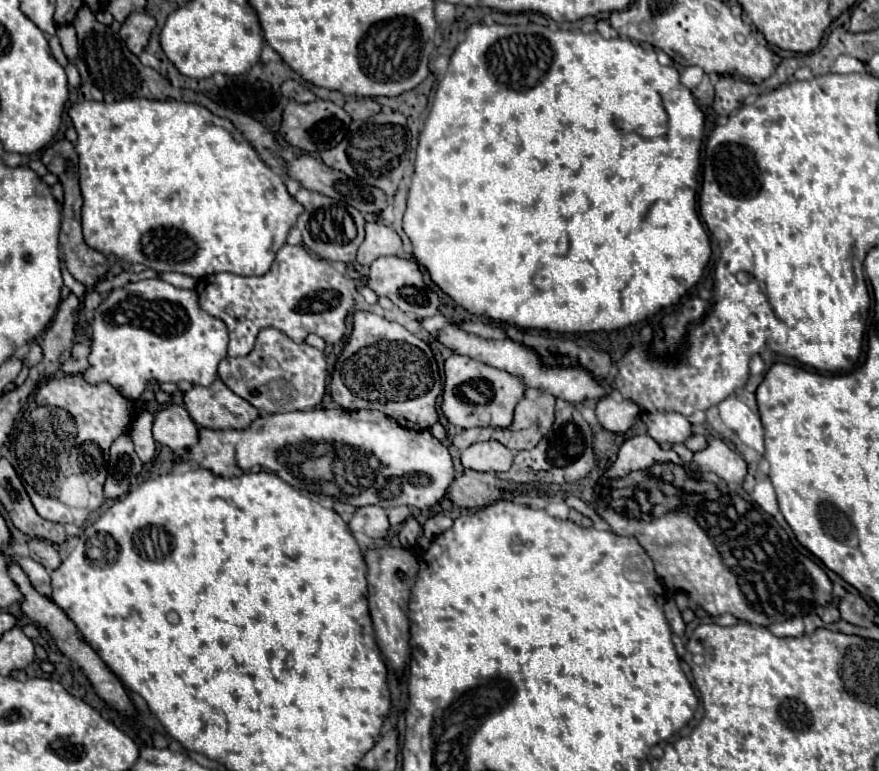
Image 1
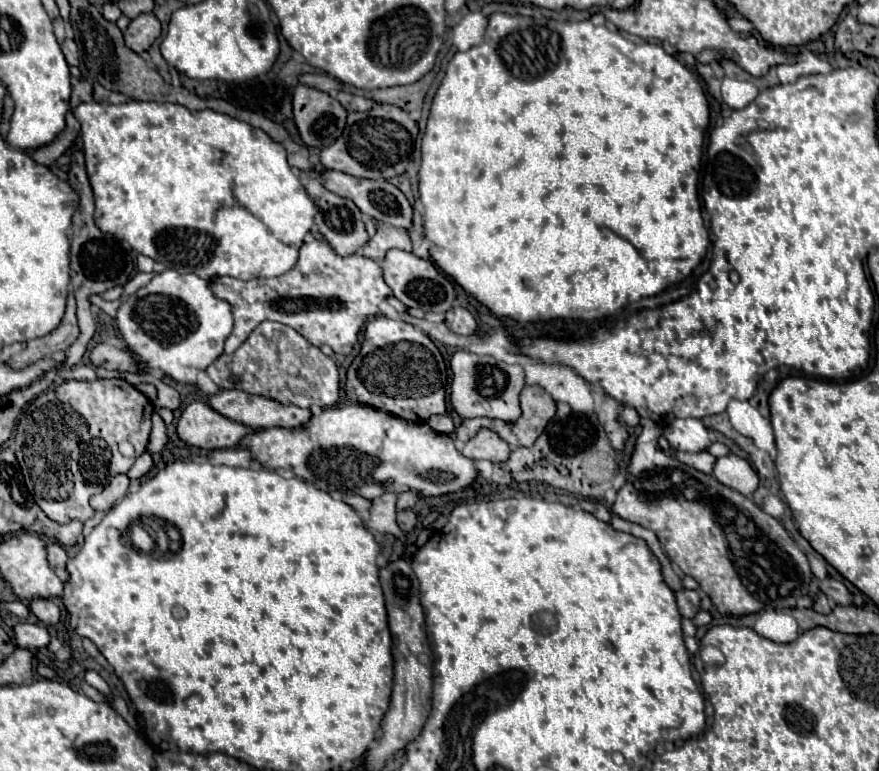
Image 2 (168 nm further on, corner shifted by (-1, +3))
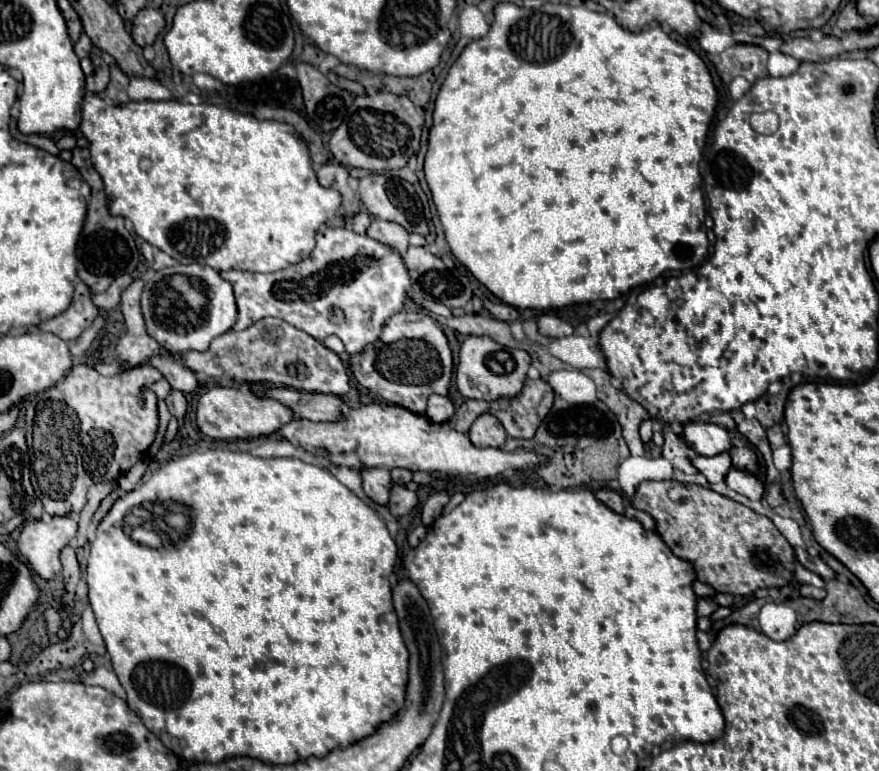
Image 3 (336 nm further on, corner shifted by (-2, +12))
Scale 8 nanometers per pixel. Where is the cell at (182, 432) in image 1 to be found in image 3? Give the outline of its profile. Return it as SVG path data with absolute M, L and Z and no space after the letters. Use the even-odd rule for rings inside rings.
M214 387L200 397L196 409L198 429L210 439L256 439L280 431L280 427L290 423L292 419L294 413L290 407L272 397L258 395L252 389L240 391L232 387Z

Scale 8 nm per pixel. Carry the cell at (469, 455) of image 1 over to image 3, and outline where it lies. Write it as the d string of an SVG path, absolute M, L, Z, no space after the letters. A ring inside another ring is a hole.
M482 413L472 423L468 437L476 447L502 447L504 441L508 439L508 433L494 415Z

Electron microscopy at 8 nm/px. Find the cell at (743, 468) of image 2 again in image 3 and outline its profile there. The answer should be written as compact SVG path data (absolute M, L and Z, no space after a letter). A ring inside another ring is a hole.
M732 467L730 473L726 475L726 485L730 485L730 489L734 489L754 501L762 499L762 495L764 495L764 485L760 483L760 479L752 473L740 471L736 467Z

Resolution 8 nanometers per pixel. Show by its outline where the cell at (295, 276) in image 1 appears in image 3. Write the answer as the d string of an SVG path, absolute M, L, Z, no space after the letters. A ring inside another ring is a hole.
M320 227L312 255L284 271L244 273L230 269L220 275L232 283L238 303L238 321L232 329L242 331L264 317L276 317L318 341L328 335L340 337L350 355L360 353L382 335L386 321L404 309L412 285L398 251L346 227Z

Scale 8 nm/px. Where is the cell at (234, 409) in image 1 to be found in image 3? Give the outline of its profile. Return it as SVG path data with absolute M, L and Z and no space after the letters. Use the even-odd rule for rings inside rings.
M268 389L268 397L280 399L288 405L296 417L304 417L310 421L340 421L344 419L344 401L338 395L322 395L322 393L298 393L296 389Z

